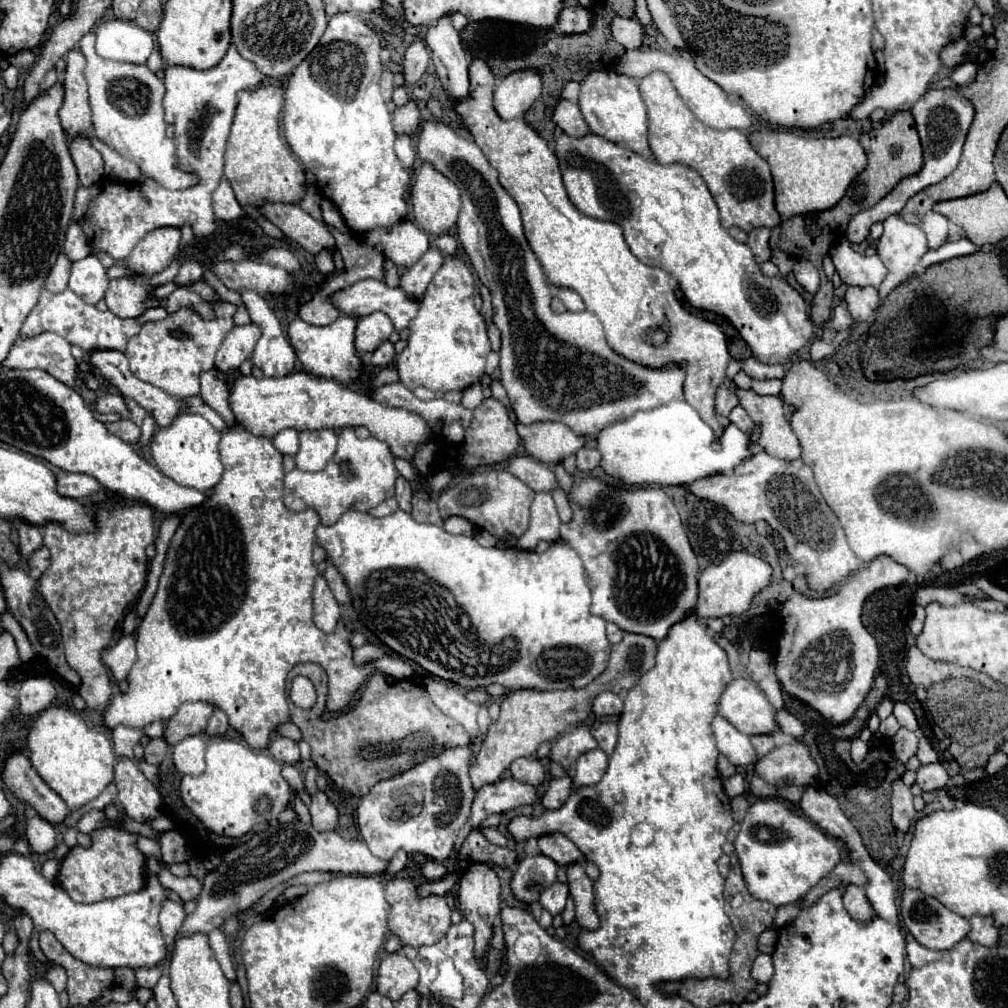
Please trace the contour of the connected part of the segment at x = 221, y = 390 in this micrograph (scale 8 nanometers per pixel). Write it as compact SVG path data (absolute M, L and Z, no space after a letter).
M213 369L201 373L201 397L203 397L203 401L211 409L215 409L225 419L225 423L229 427L235 427L237 425L235 415L231 413L229 401L227 401L229 399L229 389L231 389L231 385L233 385L233 381L237 377L241 377L241 373L233 373L227 379L217 379Z

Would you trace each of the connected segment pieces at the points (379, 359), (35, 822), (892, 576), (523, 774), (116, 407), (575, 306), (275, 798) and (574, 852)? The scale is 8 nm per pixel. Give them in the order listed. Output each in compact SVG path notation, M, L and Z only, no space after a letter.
M383 341L371 355L371 363L375 367L387 367L393 363L393 357L395 357L395 351L393 351L393 343L391 341Z
M35 815L27 821L27 841L35 853L49 853L55 849L57 829L43 817Z
M877 557L877 561L849 577L831 597L807 599L793 593L781 605L783 637L775 659L775 675L781 689L819 711L833 725L849 721L873 687L879 663L877 643L861 621L863 603L871 593L905 579L913 579L909 569L897 565L891 557Z
M531 757L515 759L509 767L509 773L513 779L521 783L529 783L529 785L541 785L545 779L545 767L537 759L531 759Z
M117 393L117 395L103 395L99 397L95 403L93 403L93 409L97 413L121 413L125 419L129 417L129 411L127 411L127 405L123 403L123 397Z
M561 287L561 289L557 291L557 297L565 303L567 311L585 311L585 303L583 303L583 299L581 299L573 289L569 289L569 287Z
M215 737L211 739L205 755L205 771L197 777L185 775L181 779L181 799L187 805L187 809L215 835L225 835L225 837L243 837L247 835L255 825L265 823L275 819L291 801L291 787L289 783L281 777L281 761L255 751L251 747L245 747L239 741L233 739L221 739Z
M563 833L541 835L541 837L537 837L537 843L539 843L541 853L551 857L559 865L569 865L569 863L575 863L575 861L583 859L583 855L575 847L575 843L569 837L565 837Z

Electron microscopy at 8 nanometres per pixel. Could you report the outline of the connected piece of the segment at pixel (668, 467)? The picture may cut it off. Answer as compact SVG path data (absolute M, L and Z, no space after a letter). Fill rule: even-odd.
M671 401L671 403L661 405L657 409L651 409L651 411L639 411L625 421L619 421L619 423L605 427L597 435L597 449L603 455L603 461L601 461L603 471L623 479L623 483L667 487L667 485L687 485L687 483L693 483L697 479L703 479L709 475L719 475L719 473L731 475L739 463L747 461L753 455L751 445L759 441L759 435L761 435L759 425L753 425L753 431L749 435L749 433L741 431L735 423L729 423L723 429L723 433L717 437L713 433L713 429L699 417L699 413L687 401ZM713 443L719 443L721 449L715 451L711 447Z

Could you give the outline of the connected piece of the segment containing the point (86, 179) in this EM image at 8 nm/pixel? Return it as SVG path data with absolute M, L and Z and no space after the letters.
M85 135L75 137L69 145L69 151L71 151L75 167L79 171L81 185L91 185L91 183L101 179L101 175L103 175L103 157L91 145L89 137L85 137Z

